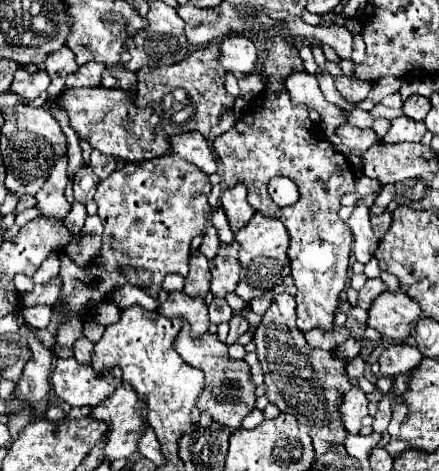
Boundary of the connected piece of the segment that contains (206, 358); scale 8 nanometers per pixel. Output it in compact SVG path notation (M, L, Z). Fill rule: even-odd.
M185 322L177 340L175 340L175 350L177 354L191 366L199 368L205 372L205 388L203 388L203 394L213 394L213 400L209 404L209 400L205 400L205 412L213 412L213 420L229 426L231 430L237 430L243 422L243 418L253 410L253 404L255 404L255 386L251 382L251 372L249 372L249 366L245 360L233 360L229 358L227 354L227 344L219 342L217 334L203 334L203 338L193 338L191 336L191 328L189 324ZM217 396L219 396L219 402L217 402ZM211 406L211 408L209 408ZM217 406L219 406L219 412L217 412Z

